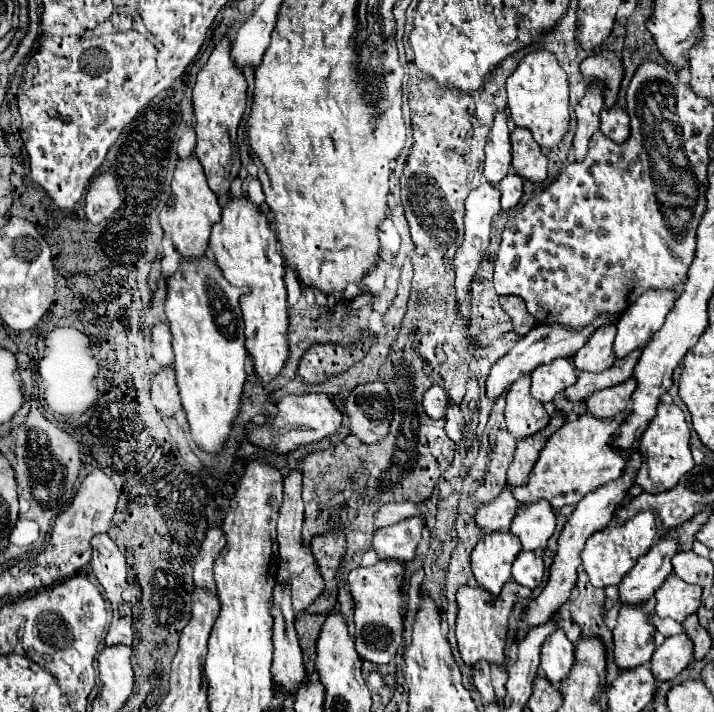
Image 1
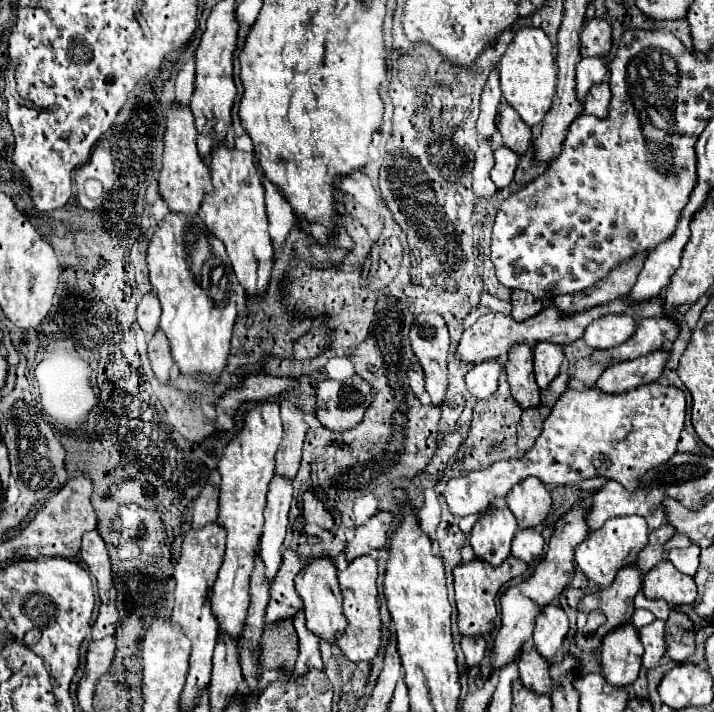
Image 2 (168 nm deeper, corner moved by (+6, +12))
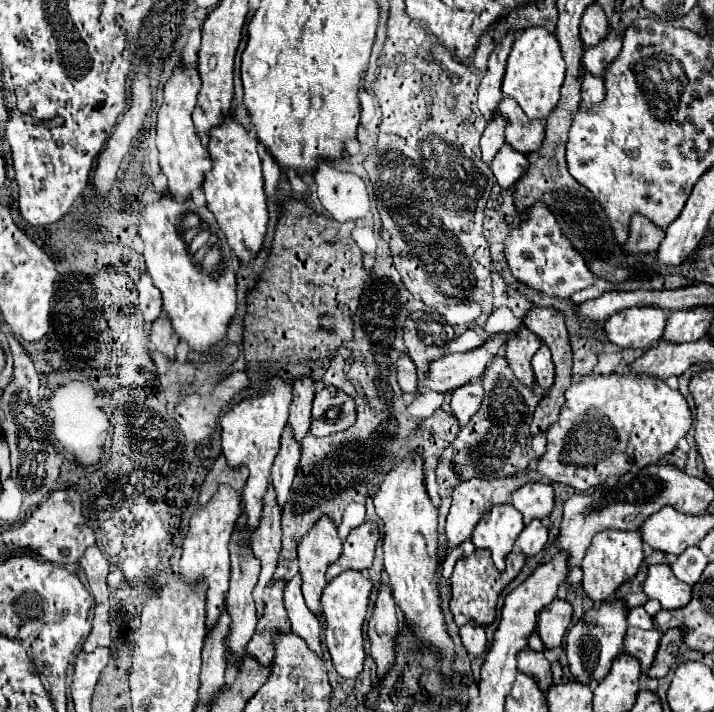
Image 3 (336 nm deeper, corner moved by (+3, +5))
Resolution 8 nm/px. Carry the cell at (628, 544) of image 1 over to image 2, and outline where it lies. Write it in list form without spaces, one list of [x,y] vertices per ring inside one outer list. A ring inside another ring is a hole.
[[[619,516],[619,518],[609,518],[603,528],[597,532],[589,534],[579,548],[575,550],[575,562],[581,568],[581,572],[593,580],[599,588],[607,588],[613,584],[617,572],[637,560],[637,554],[645,548],[649,536],[649,528],[641,516]]]

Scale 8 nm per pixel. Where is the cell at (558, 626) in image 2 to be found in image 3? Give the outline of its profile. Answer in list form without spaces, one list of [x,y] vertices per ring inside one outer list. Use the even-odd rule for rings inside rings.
[[[556,599],[542,609],[538,619],[538,635],[546,649],[556,649],[562,645],[570,621],[572,621],[572,607],[568,601]]]

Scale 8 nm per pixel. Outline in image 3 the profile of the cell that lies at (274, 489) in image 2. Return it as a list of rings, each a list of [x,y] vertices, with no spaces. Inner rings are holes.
[[[286,427],[282,433],[282,447],[280,447],[274,467],[272,467],[272,485],[274,485],[280,507],[284,507],[284,503],[288,501],[298,463],[300,463],[300,445],[294,441],[292,429]]]

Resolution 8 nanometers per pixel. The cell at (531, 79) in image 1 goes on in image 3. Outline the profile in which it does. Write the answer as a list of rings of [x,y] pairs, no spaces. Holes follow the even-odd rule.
[[[530,27],[514,41],[508,55],[506,75],[502,81],[502,93],[516,99],[528,119],[546,119],[560,99],[560,87],[564,81],[564,59],[560,53],[558,39],[544,27]]]

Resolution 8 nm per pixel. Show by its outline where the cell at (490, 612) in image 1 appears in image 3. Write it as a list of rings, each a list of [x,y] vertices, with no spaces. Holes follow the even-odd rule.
[[[476,549],[470,557],[462,557],[456,567],[454,573],[450,577],[452,581],[452,601],[450,601],[450,611],[454,615],[454,621],[458,627],[466,625],[466,623],[478,623],[482,627],[492,625],[496,621],[496,601],[498,595],[502,593],[502,589],[522,571],[526,563],[526,557],[520,551],[510,551],[506,557],[506,571],[496,571],[492,557],[488,555],[488,551],[484,549]]]

